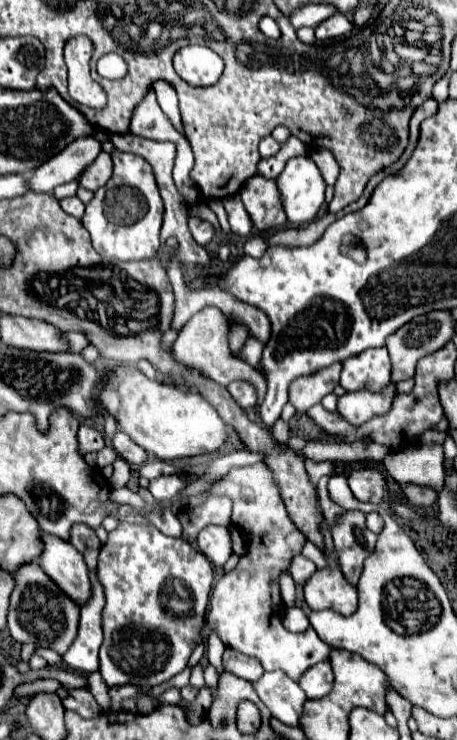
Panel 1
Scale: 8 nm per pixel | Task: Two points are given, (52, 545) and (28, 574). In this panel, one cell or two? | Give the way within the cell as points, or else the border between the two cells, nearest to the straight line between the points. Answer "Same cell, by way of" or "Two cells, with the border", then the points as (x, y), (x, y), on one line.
Two cells, with the border (36, 561), (37, 566), (41, 567), (49, 575), (49, 578), (59, 588), (63, 589), (65, 594), (70, 595), (80, 605)

